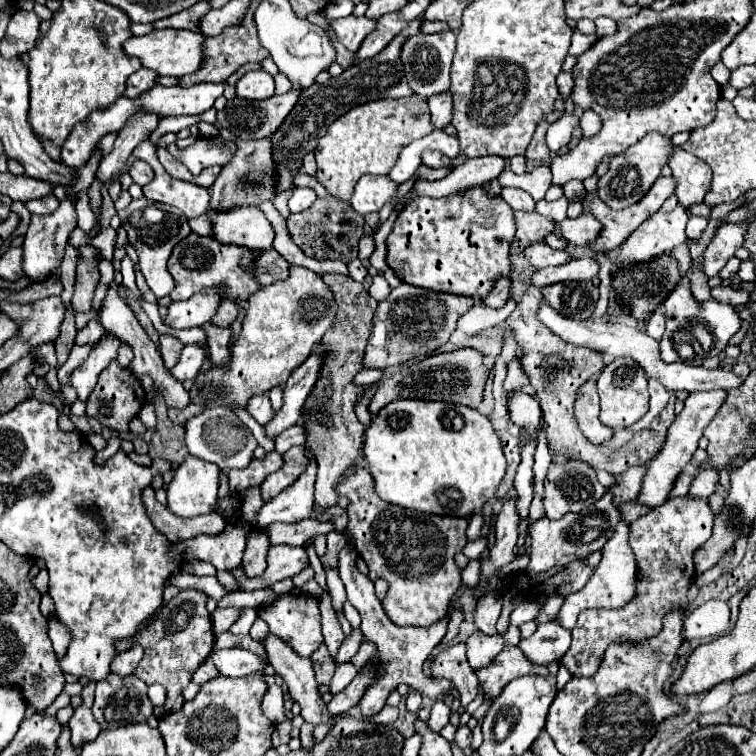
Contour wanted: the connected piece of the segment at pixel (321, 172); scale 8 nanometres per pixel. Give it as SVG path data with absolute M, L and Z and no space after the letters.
M420 96L400 100L374 100L340 116L316 146L316 180L342 202L350 202L354 186L364 174L384 176L394 166L400 150L434 130L428 102Z

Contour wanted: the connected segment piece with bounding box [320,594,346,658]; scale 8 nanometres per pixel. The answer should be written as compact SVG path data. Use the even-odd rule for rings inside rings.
M324 594L320 598L320 610L322 610L322 634L324 634L324 644L334 658L338 654L338 646L346 638L346 634L340 628L340 622L336 620L336 612L332 608L332 598L330 594Z

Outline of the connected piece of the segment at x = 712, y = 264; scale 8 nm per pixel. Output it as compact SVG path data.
M752 218L746 224L724 224L716 230L714 238L710 240L708 248L704 250L700 258L700 270L704 272L706 278L714 278L726 262L734 256L734 252L742 246L744 242L744 232L746 226L752 222Z

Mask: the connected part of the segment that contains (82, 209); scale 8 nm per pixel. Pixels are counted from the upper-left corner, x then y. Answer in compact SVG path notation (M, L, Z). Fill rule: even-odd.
M86 190L78 196L78 202L76 202L76 214L78 214L78 228L82 228L84 232L92 230L92 226L94 226L94 222L96 222L96 216L94 216L94 212L92 212L90 206L88 206Z

